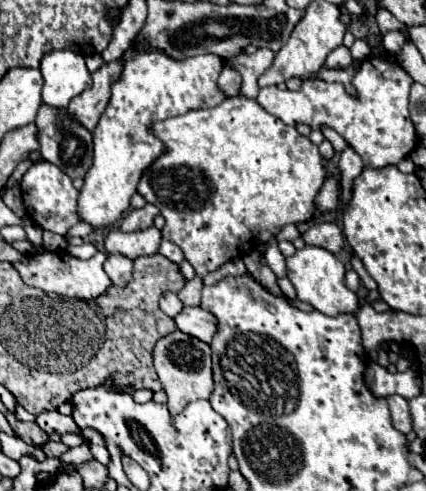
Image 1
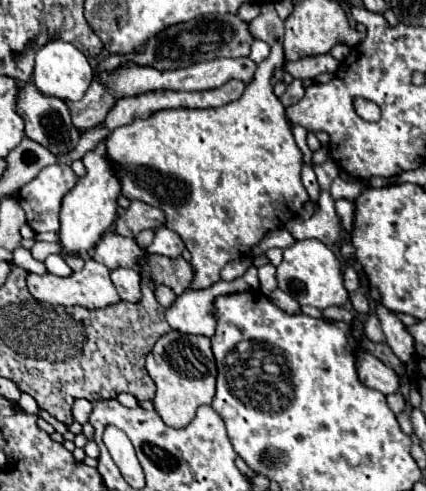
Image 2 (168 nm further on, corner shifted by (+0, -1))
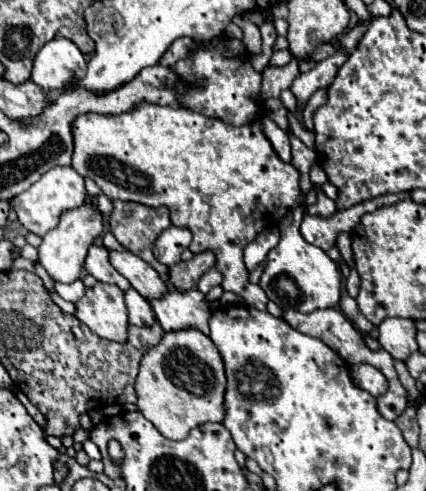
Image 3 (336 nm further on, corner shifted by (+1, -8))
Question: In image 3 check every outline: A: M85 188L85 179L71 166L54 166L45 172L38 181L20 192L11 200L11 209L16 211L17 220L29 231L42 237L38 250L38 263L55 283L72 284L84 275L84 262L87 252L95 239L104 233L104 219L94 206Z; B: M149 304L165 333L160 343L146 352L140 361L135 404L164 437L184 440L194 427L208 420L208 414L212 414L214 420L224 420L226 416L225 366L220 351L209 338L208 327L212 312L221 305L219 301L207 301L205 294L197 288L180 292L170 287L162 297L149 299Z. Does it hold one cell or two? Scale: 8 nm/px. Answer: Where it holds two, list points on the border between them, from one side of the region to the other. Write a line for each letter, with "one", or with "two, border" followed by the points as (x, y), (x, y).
A: two, border (88, 196), (81, 206), (67, 210), (60, 217), (57, 224), (43, 237)
B: two, border (165, 332), (184, 327), (196, 327), (208, 335)

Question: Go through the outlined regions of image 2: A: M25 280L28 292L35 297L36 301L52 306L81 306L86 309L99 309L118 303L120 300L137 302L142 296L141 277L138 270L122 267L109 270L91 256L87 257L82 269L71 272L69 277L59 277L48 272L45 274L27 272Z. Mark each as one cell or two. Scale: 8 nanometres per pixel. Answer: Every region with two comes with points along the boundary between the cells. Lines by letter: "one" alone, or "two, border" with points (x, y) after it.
A: two, border (110, 270), (110, 280), (120, 299)

